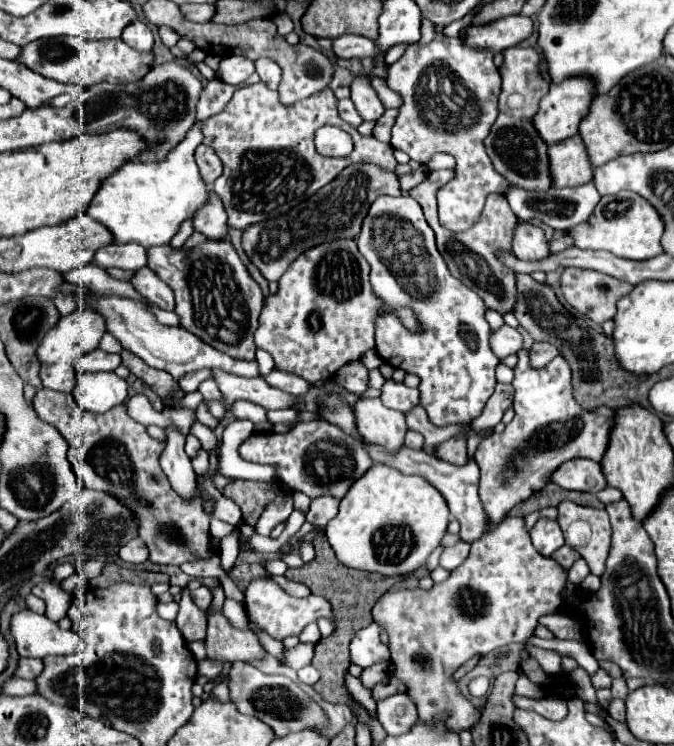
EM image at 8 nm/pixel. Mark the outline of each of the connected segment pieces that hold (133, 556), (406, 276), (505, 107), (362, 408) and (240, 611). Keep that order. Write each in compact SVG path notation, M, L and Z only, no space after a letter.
M135 539L135 541L129 541L129 545L125 545L121 551L119 551L119 557L121 561L125 563L133 563L133 565L139 565L139 563L145 563L149 559L149 549L143 541Z
M409 195L377 197L363 221L357 247L371 267L375 295L389 309L399 305L415 309L423 321L423 333L407 333L395 315L381 313L375 321L377 353L395 369L419 375L419 401L423 397L423 409L433 425L471 425L495 389L495 367L499 363L489 347L491 327L483 317L483 299L447 273L447 265L435 247L435 233L431 233L419 203Z
M511 47L503 51L505 63L501 67L503 89L499 95L499 117L491 127L491 133L485 137L485 151L495 167L509 183L521 185L523 189L547 191L551 187L551 171L549 171L549 145L539 137L533 117L537 113L541 97L549 91L549 83L541 75L541 57L537 49Z
M379 397L357 401L355 419L361 437L369 445L379 445L387 453L397 453L405 445L405 415L395 409L387 409Z
M225 599L223 603L223 613L225 617L233 623L233 625L239 625L239 629L247 629L247 619L245 619L245 609L239 601L235 599Z

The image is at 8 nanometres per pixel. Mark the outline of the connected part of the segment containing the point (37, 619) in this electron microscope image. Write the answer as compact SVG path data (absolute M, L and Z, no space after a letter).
M29 609L15 613L11 617L9 629L21 657L43 659L47 655L71 655L75 649L83 647L83 641L79 641L79 635L73 629L63 631L45 615L33 613Z

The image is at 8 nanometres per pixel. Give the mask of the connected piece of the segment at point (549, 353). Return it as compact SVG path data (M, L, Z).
M533 343L531 347L529 347L529 361L531 361L531 367L545 367L549 361L551 361L551 357L557 357L559 355L559 351L555 349L555 345L551 345L551 343Z

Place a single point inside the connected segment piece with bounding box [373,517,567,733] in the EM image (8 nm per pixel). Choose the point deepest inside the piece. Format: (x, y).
(496, 597)

